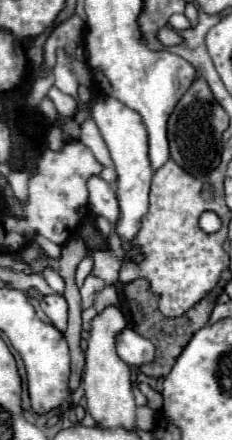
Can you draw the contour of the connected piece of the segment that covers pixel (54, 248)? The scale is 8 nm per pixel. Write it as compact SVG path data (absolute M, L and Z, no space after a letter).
M36 233L36 235L34 235L34 241L36 241L36 243L38 243L38 245L40 245L40 247L50 255L50 257L60 257L60 247L58 247L56 243L48 241L46 237L42 237L40 233Z

